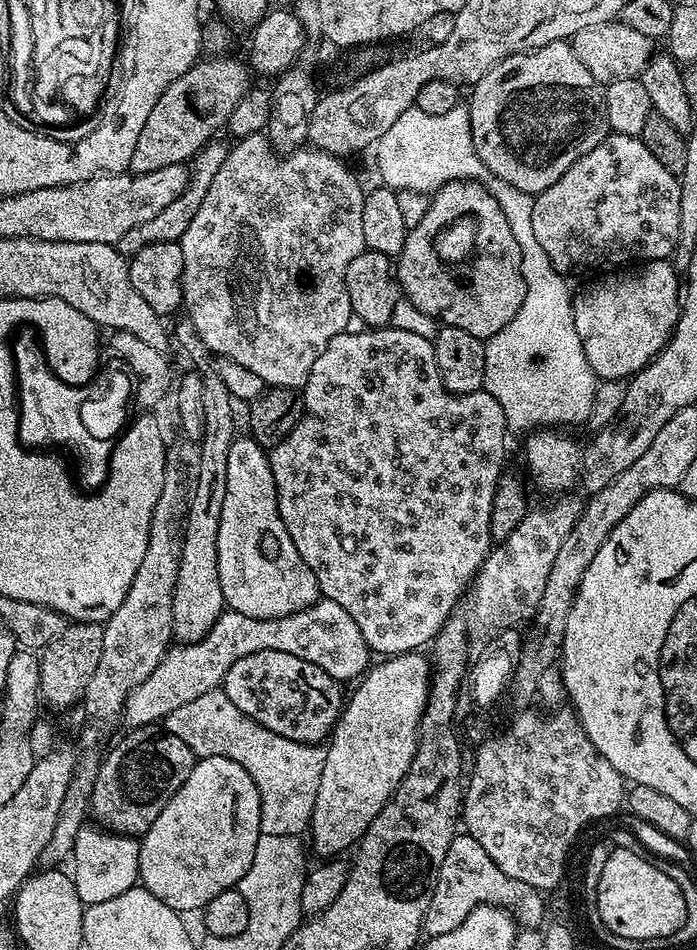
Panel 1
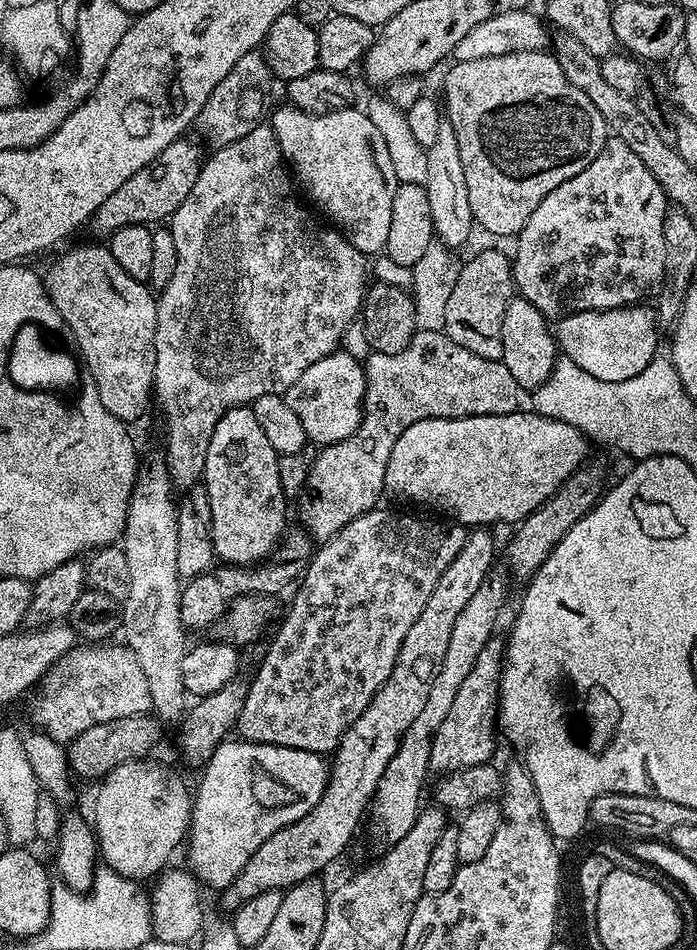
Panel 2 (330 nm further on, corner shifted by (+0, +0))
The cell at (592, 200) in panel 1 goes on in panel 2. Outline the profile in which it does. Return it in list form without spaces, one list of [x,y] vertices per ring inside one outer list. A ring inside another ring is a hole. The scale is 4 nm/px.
[[[615,138],[608,139],[604,143],[604,148],[594,158],[594,162],[590,162],[590,166],[586,166],[586,170],[582,170],[582,174],[574,174],[574,178],[566,178],[566,182],[562,182],[562,186],[550,190],[550,194],[546,194],[546,198],[542,198],[542,202],[538,202],[534,214],[530,214],[526,226],[522,226],[522,230],[515,237],[516,256],[514,252],[511,257],[512,283],[515,291],[526,302],[535,306],[541,314],[549,318],[559,318],[575,312],[589,312],[590,310],[626,308],[647,301],[647,296],[652,291],[653,295],[664,283],[664,267],[666,266],[664,223],[669,207],[670,201],[665,196],[662,186],[656,181],[654,174],[650,174],[650,170],[646,166],[642,166],[642,158],[638,158],[638,154],[634,154],[634,150],[630,150],[630,146],[626,146],[626,142]]]

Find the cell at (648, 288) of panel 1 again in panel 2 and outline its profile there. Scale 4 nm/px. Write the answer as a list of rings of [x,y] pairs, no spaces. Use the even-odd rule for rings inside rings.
[[[643,303],[626,308],[607,308],[606,310],[590,310],[589,312],[575,312],[569,316],[559,317],[555,325],[554,335],[559,351],[567,359],[574,361],[586,374],[594,374],[594,378],[602,378],[602,382],[626,382],[626,378],[634,378],[650,366],[652,360],[657,359],[656,347],[660,344],[658,327],[658,312],[655,307],[644,308]]]

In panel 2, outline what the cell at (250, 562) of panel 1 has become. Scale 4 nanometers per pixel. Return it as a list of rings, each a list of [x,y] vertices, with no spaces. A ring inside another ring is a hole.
[[[251,407],[231,408],[222,414],[218,426],[214,426],[214,434],[206,450],[202,483],[210,500],[213,550],[225,565],[255,566],[267,560],[276,551],[276,545],[285,535],[284,515],[288,512],[289,501],[278,478],[279,461],[280,456],[274,446],[270,446],[270,438],[266,438],[262,426],[258,426],[258,418],[254,418]]]

